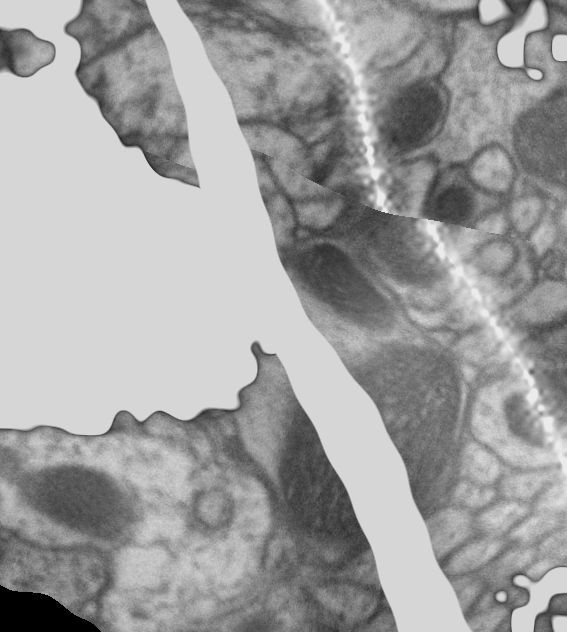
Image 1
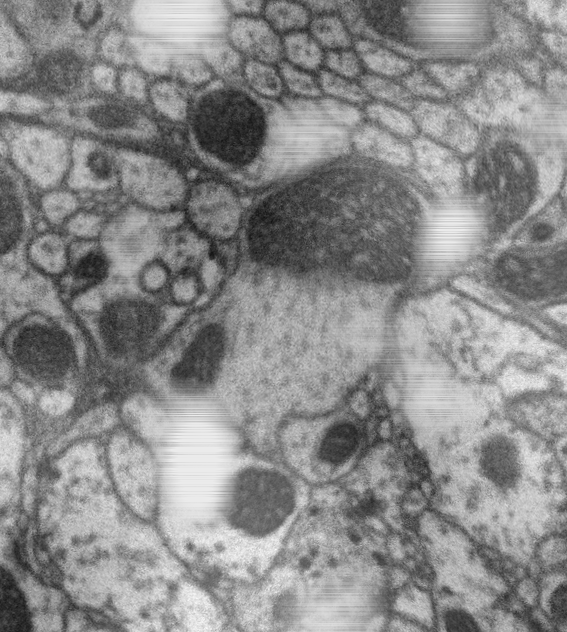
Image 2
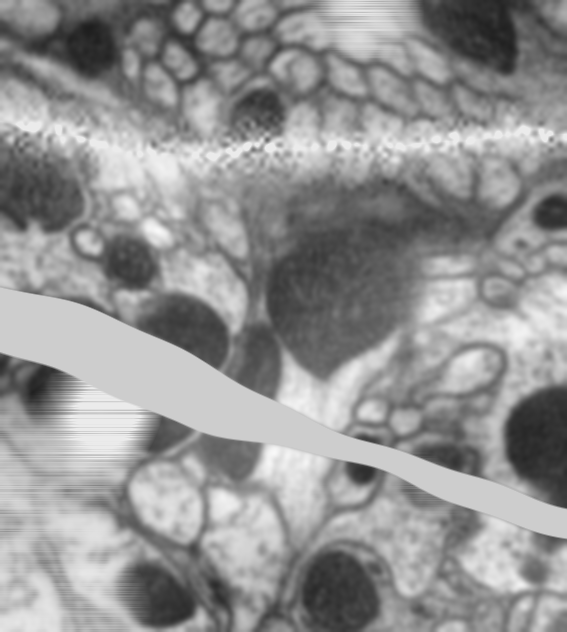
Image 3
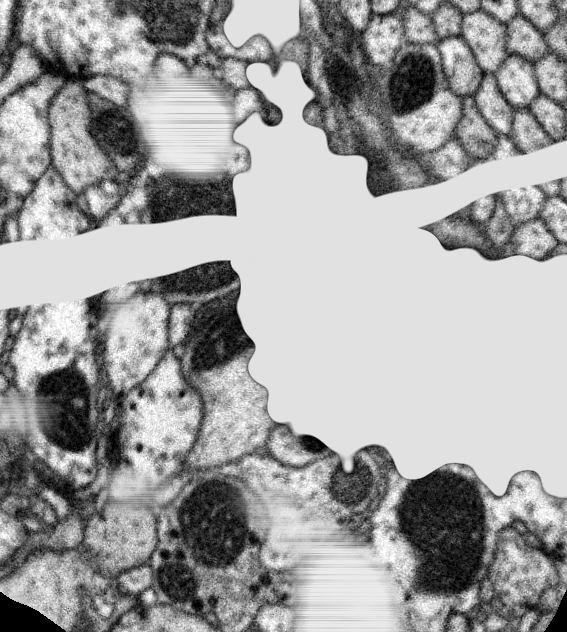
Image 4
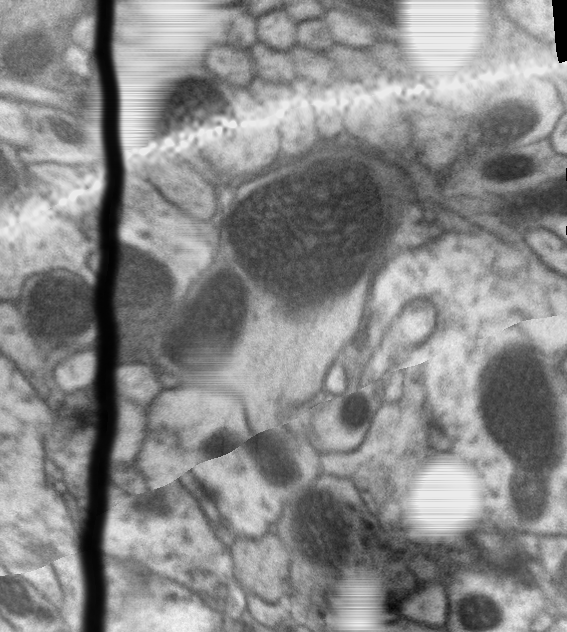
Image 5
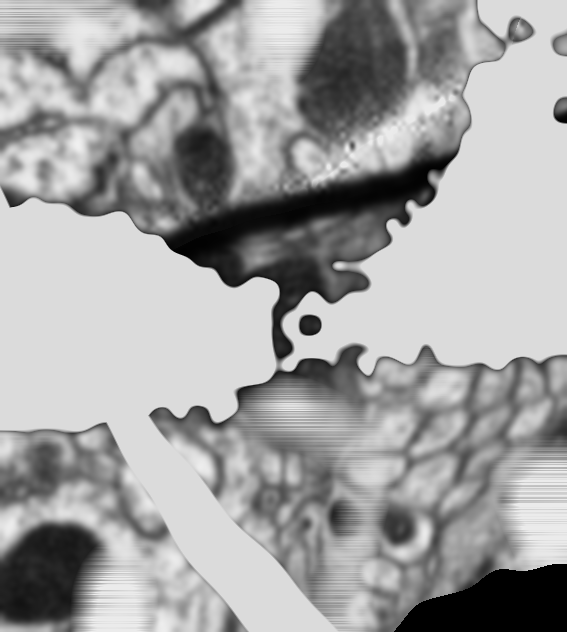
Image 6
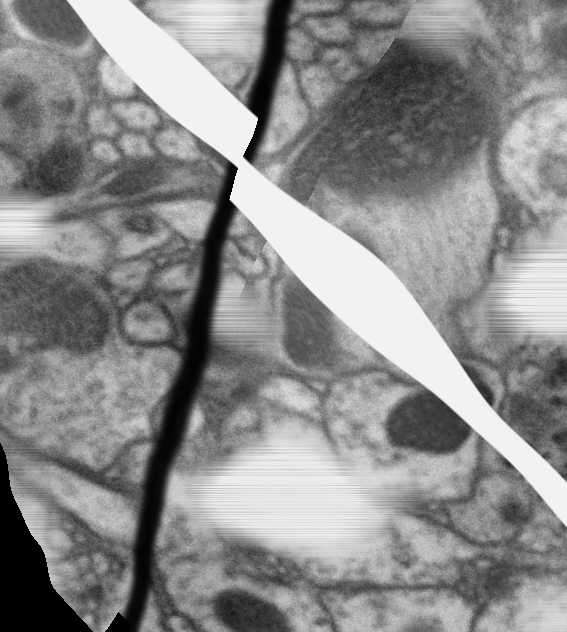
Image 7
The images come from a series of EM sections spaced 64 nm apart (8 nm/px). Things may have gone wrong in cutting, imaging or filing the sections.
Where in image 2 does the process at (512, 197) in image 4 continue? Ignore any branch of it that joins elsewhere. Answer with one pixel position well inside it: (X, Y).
(348, 116)

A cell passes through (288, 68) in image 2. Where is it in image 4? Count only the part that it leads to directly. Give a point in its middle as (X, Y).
(488, 100)

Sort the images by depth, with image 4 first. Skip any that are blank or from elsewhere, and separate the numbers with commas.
4, 3, 6, 5, 1, 7, 2

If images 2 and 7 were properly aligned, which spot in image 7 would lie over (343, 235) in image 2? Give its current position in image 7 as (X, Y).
(419, 131)

